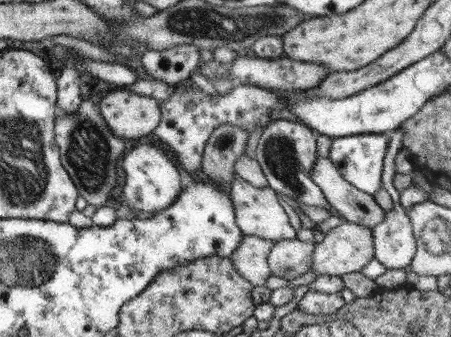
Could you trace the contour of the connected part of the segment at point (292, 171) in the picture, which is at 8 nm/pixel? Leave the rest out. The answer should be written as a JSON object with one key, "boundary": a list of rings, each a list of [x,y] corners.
{"boundary":[[[274,119],[264,128],[258,145],[256,146],[256,159],[262,172],[268,179],[271,189],[277,194],[286,194],[300,204],[327,208],[334,216],[337,210],[326,200],[322,189],[312,180],[313,164],[318,158],[317,134],[304,123],[293,122],[286,119]]]}

